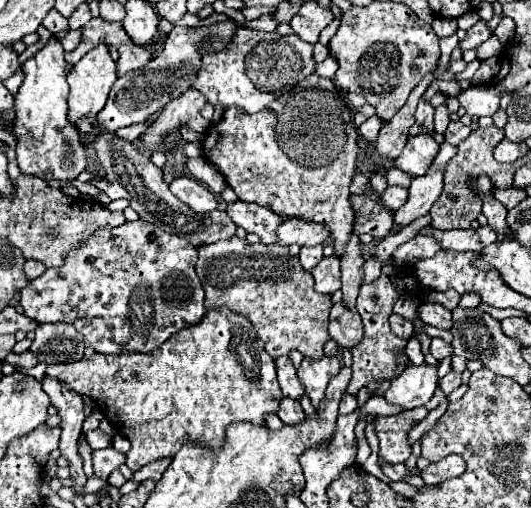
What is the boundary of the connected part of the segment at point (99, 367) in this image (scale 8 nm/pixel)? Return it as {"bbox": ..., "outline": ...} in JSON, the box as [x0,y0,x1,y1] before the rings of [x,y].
{"bbox":[48,309,282,471],"outline":[[[230,309],[208,311],[208,315],[198,325],[176,333],[150,353],[94,353],[90,361],[82,359],[70,365],[48,365],[48,377],[58,379],[78,395],[92,397],[110,425],[114,425],[114,429],[132,443],[126,455],[126,465],[132,471],[138,471],[156,459],[172,459],[176,449],[180,449],[186,439],[188,443],[202,445],[206,449],[220,449],[226,441],[226,429],[230,423],[248,421],[252,425],[266,427],[264,415],[276,415],[276,409],[282,401],[274,359],[264,351],[264,345],[258,341],[250,321]]]}

